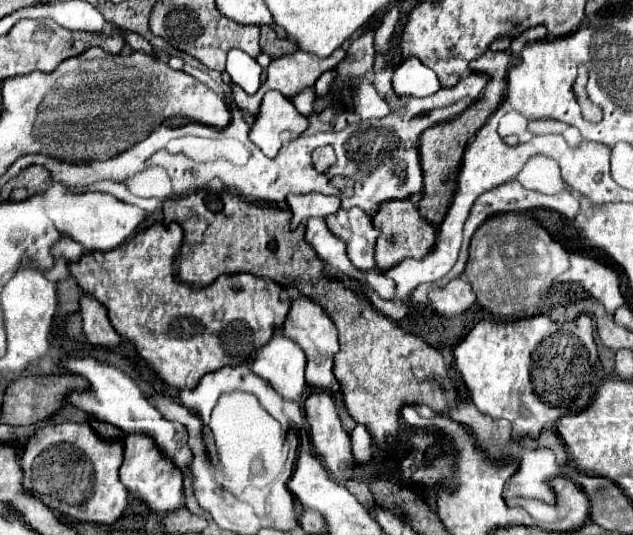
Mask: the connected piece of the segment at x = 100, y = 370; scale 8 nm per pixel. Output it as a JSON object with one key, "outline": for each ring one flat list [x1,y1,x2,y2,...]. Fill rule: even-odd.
{"outline":[[64,358,58,362,62,366,64,372,72,372,72,374,78,374,78,376,84,376,88,380,88,390,72,390,68,394,68,402,72,402,76,408,88,412,90,416,98,418,98,420,104,420,108,424,114,424,118,426,120,430,124,430,126,434,130,432,142,432,142,434,148,434,156,440,158,448,162,452,166,452,174,464,178,468,182,468,188,476,190,476,190,470,188,470,188,464,192,462,192,452,188,448,188,432,184,426,180,426,178,422,170,422,166,420,158,408,154,408,140,392,140,388,136,386,136,382,124,374,120,368,108,364,108,362,100,362,96,358]]}

